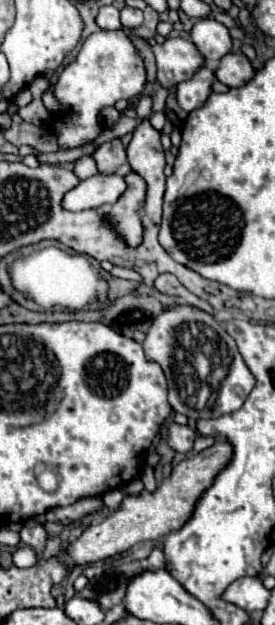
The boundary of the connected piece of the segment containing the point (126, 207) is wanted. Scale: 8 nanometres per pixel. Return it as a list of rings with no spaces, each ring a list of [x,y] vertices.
[[[130,172],[126,174],[126,182],[128,182],[128,190],[120,196],[120,200],[110,208],[108,212],[108,220],[116,226],[116,230],[120,232],[120,236],[130,244],[130,246],[138,246],[142,242],[142,222],[140,222],[140,214],[138,208],[144,204],[144,192],[146,192],[146,184],[144,180]]]

